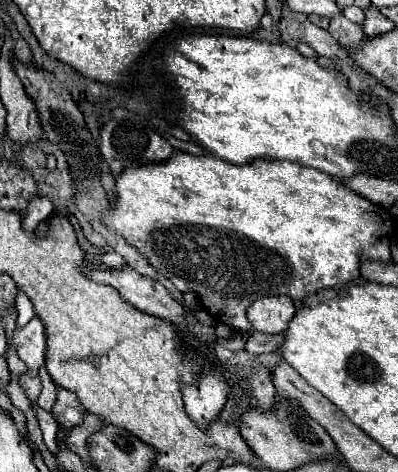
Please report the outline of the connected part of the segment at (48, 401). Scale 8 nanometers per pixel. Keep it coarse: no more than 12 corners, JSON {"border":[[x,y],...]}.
{"border":[[39,369],[43,383],[37,405],[51,411],[57,401],[57,387],[45,369]]}

